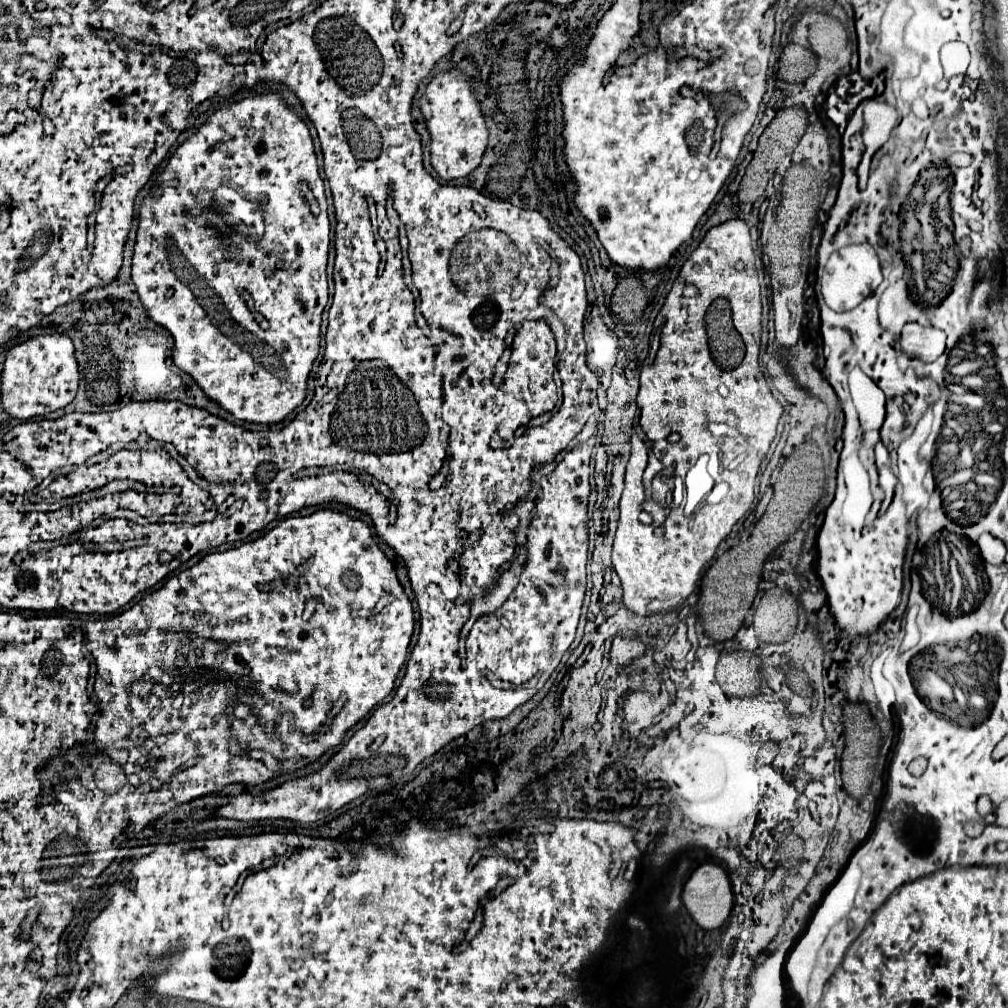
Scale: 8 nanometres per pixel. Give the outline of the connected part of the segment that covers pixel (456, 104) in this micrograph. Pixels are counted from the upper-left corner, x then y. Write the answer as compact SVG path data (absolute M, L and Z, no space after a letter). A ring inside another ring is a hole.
M458 71L436 75L428 83L424 95L420 97L420 109L426 119L428 131L432 135L432 147L430 147L432 157L436 155L438 159L442 159L440 153L444 153L444 147L450 149L446 151L444 179L450 181L450 179L468 177L480 165L480 159L488 141L488 129L484 125L484 117L480 113L478 101L474 99L470 85L466 83L466 77Z

